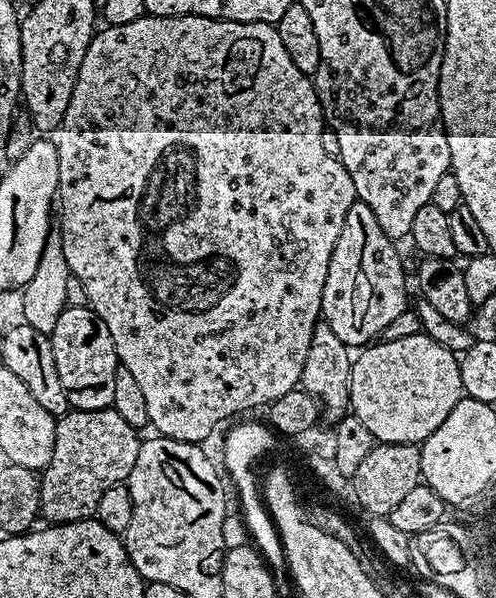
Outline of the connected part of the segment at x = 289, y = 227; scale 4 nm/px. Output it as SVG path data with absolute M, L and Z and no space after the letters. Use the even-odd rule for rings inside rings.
M144 16L136 19L136 23L123 25L106 25L95 32L90 40L88 51L84 55L84 63L80 63L80 71L76 79L76 87L72 91L72 103L68 103L68 111L64 111L64 119L58 125L53 138L58 156L58 191L57 204L62 205L62 246L64 259L68 259L70 276L84 283L86 300L89 308L100 319L104 319L104 327L112 334L112 343L116 347L116 355L121 368L127 369L140 386L144 400L148 403L148 419L155 434L181 441L195 443L205 442L205 437L214 433L214 428L221 421L242 413L245 409L269 407L280 399L280 395L288 395L288 391L299 388L304 361L308 359L308 347L312 347L312 333L320 324L322 315L322 292L324 279L328 279L328 263L332 259L332 251L336 247L336 239L340 239L340 227L344 227L344 215L348 215L348 207L355 201L352 179L337 157L330 157L324 151L323 131L326 128L325 117L319 105L318 92L314 90L314 82L307 74L292 63L288 51L284 51L284 43L280 43L280 35L275 26L259 21L217 21L211 17L152 17Z

